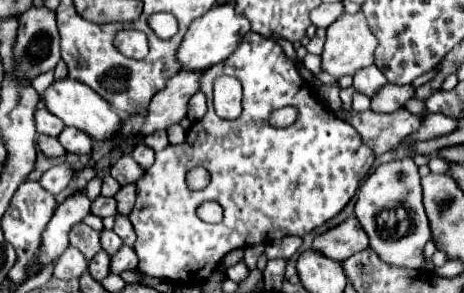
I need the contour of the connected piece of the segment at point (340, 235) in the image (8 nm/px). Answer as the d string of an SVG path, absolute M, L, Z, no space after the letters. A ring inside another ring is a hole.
M349 217L347 221L329 229L327 233L319 235L313 241L313 249L333 261L343 261L345 257L361 249L367 249L367 245L369 245L369 237L363 231L357 217Z

